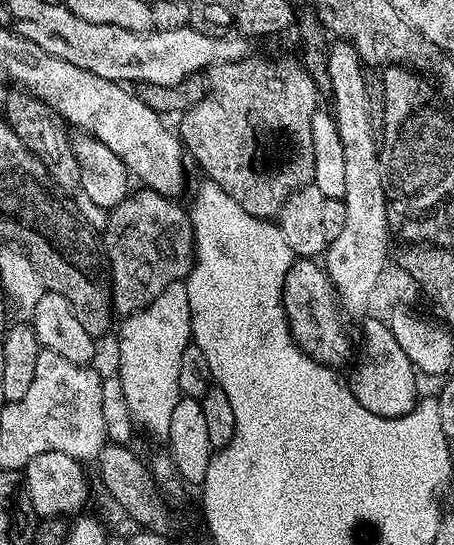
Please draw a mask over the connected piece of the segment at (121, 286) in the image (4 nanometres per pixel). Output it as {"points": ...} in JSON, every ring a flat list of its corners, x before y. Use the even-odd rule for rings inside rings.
{"points":[[140,188,140,191,129,193,118,205,112,207,107,215,106,223,102,230,108,235,108,250,114,262,113,276,116,276,116,304,120,310,130,310,130,306,144,304,150,300,154,292,158,292,164,282,177,284,187,279,195,261,195,242,191,222,188,221,187,211,172,203,167,195,156,190]]}

